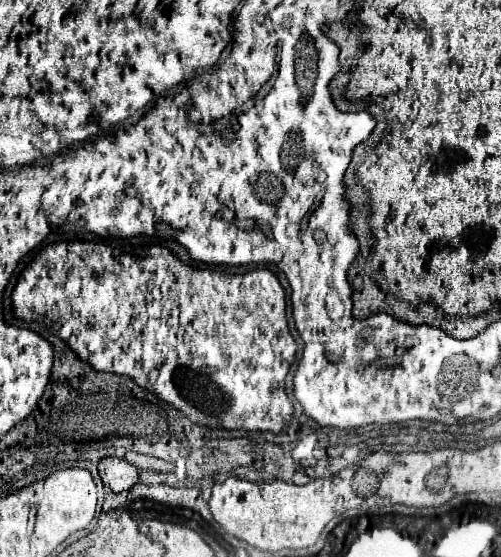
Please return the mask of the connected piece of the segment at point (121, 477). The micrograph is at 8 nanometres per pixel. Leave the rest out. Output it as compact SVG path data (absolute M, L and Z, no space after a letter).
M104 457L98 463L98 473L102 477L104 487L108 487L112 493L122 493L132 489L140 479L138 469L118 457Z

